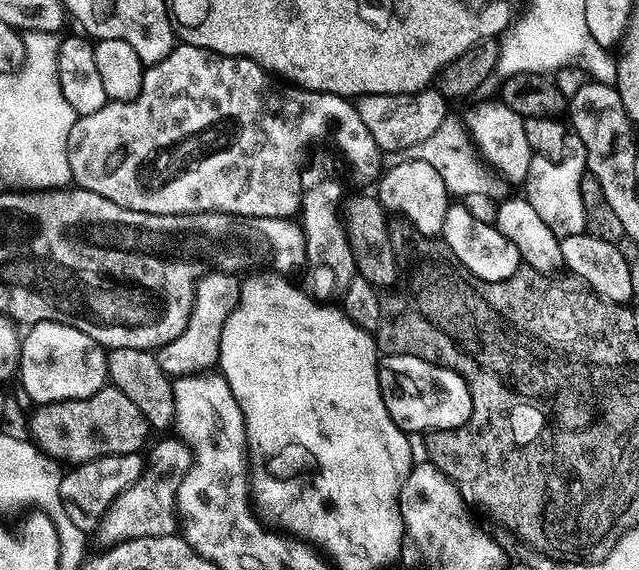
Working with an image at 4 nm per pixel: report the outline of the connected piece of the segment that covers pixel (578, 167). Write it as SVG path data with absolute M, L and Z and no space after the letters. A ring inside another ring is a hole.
M578 144L567 147L567 153L560 158L532 157L525 183L525 197L533 204L537 216L549 224L549 228L559 239L586 231L585 207L581 205L581 176L585 172L583 148Z

